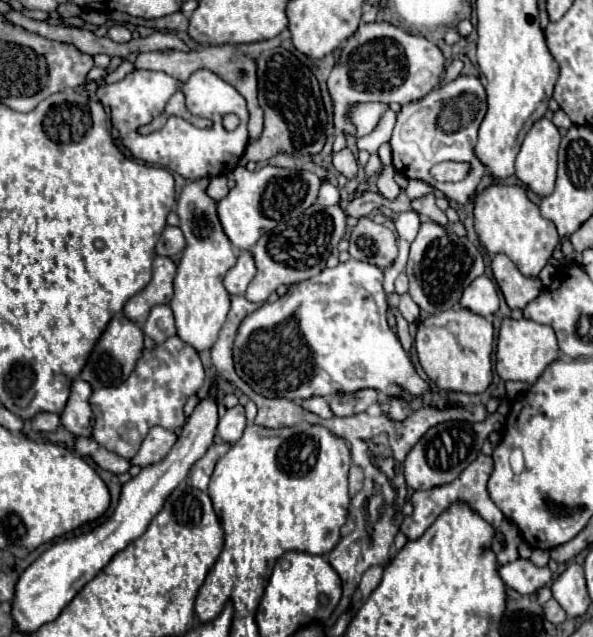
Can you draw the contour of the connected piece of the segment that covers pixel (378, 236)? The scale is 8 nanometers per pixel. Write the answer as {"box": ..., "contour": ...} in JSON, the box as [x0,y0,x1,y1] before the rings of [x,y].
{"box":[349,219,397,269],"contour":[[[361,219],[349,235],[349,255],[357,261],[387,269],[397,259],[397,235],[373,219]]]}

